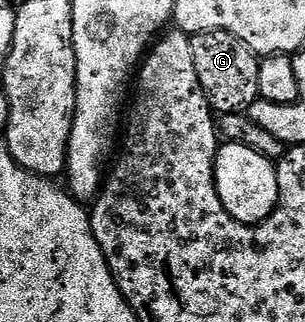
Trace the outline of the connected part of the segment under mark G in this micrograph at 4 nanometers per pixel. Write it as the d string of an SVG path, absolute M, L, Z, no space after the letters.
M195 32L190 36L192 42L192 58L196 61L196 78L200 78L200 86L208 98L211 109L215 113L228 112L245 113L259 99L258 95L258 65L259 57L240 38L227 32Z

